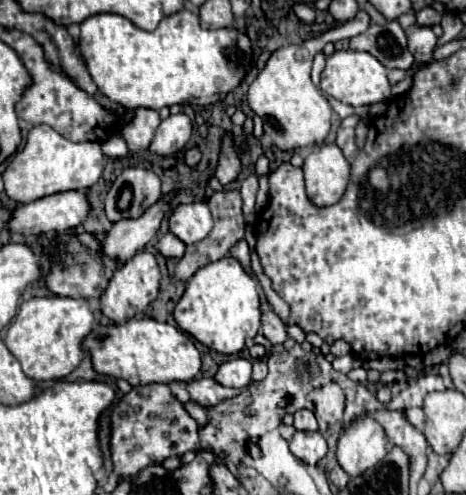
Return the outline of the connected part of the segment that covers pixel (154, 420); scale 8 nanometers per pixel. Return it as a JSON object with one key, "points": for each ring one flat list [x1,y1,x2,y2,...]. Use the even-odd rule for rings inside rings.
{"points":[[151,383,151,385,137,385,133,387,111,411,111,463,113,473,119,479,135,477,141,469,149,465,161,465,169,457,181,457,187,451,197,451,199,447,199,425,197,421,185,411,183,403,169,393,169,385,165,383]]}

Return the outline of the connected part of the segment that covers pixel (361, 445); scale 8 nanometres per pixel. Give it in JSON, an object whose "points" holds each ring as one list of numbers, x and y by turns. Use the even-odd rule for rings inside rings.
{"points":[[365,413,363,419,353,419,343,429,343,433,337,441,337,461,349,475,365,473,369,467,375,467,385,455,387,455,387,435,385,435,383,427,369,413]]}

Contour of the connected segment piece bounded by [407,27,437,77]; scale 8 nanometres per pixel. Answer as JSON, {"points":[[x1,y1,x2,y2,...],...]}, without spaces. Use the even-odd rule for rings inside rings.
{"points":[[417,27,407,37,407,47,415,55,413,70,407,70,407,75,413,77,419,69,419,65,421,65,421,61,431,61,435,43,437,43,437,35,431,31,431,27]]}

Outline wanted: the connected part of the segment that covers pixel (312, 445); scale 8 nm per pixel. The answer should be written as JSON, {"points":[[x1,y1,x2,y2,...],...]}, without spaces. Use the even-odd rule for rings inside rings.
{"points":[[297,431,289,443,289,451,307,465,317,465,327,453,327,443,319,431]]}

